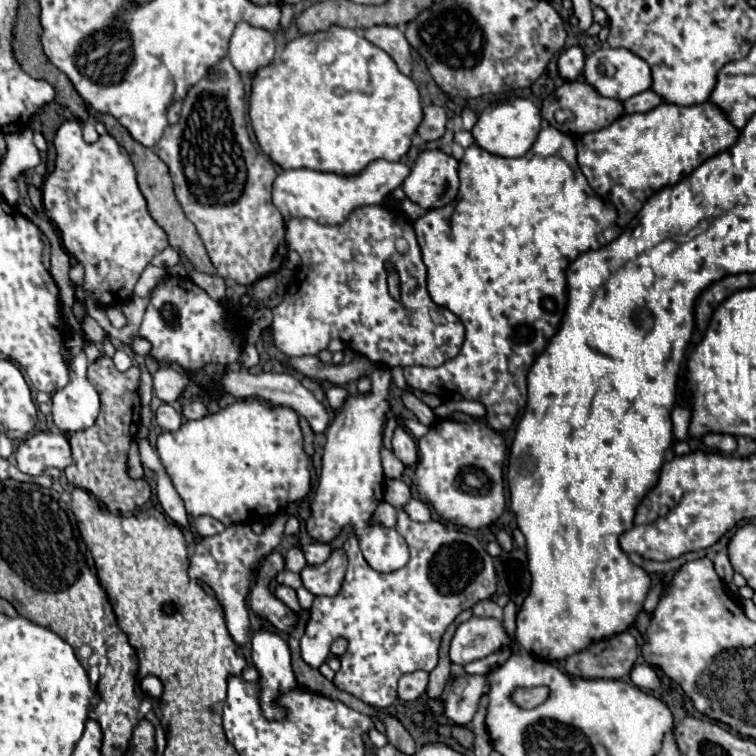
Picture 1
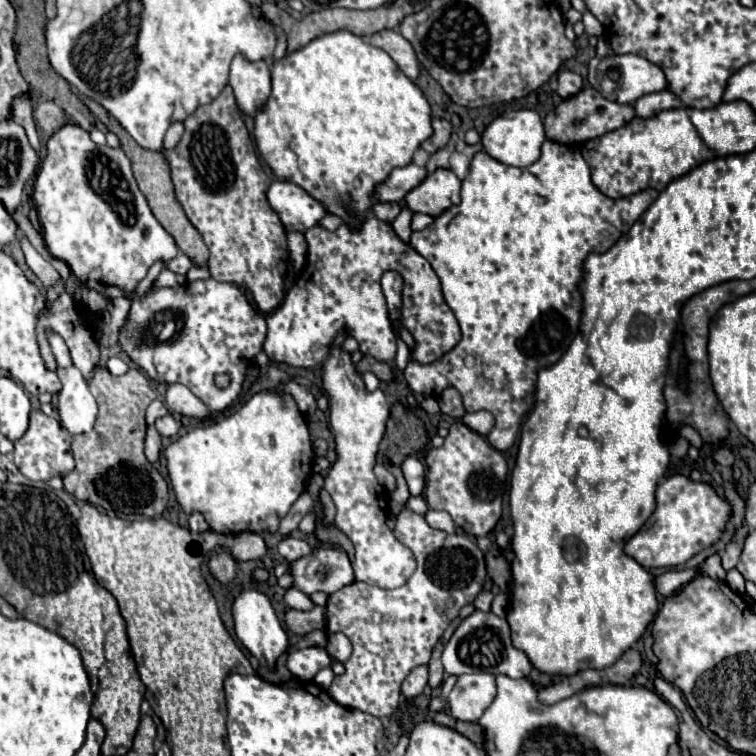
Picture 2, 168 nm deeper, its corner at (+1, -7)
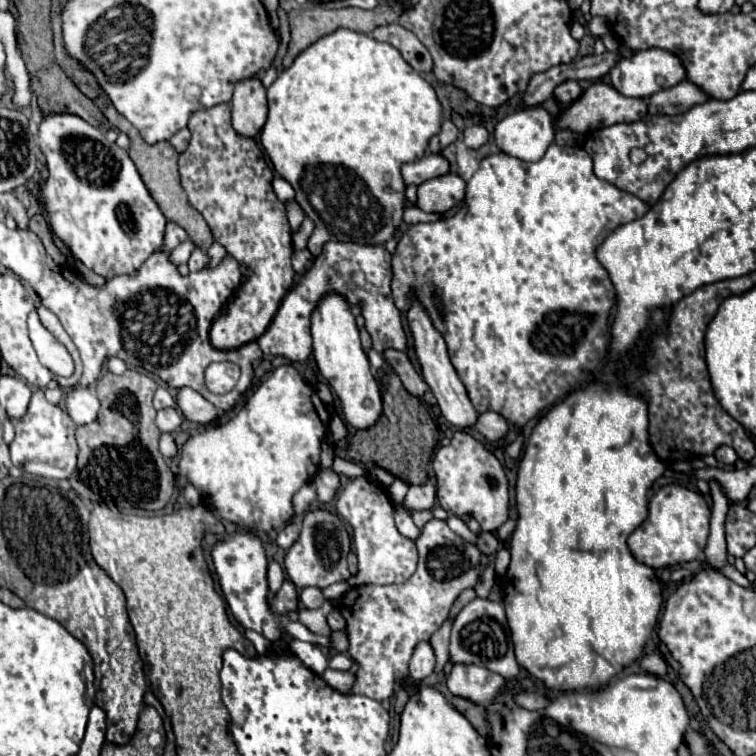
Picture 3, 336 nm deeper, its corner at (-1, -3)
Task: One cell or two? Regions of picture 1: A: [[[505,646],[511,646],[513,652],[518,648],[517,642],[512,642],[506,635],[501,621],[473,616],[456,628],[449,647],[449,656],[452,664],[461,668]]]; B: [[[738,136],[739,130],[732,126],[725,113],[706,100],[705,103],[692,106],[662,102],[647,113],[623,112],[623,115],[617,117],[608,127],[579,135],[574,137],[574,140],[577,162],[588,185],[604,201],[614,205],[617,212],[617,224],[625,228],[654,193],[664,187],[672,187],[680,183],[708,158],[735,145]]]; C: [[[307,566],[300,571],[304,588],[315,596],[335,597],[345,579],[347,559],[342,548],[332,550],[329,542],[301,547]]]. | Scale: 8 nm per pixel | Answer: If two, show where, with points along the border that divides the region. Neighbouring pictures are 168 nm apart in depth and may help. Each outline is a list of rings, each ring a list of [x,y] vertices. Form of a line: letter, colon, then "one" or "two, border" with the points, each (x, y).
A: one
B: one
C: two, border (333, 551), (324, 562), (307, 566)

